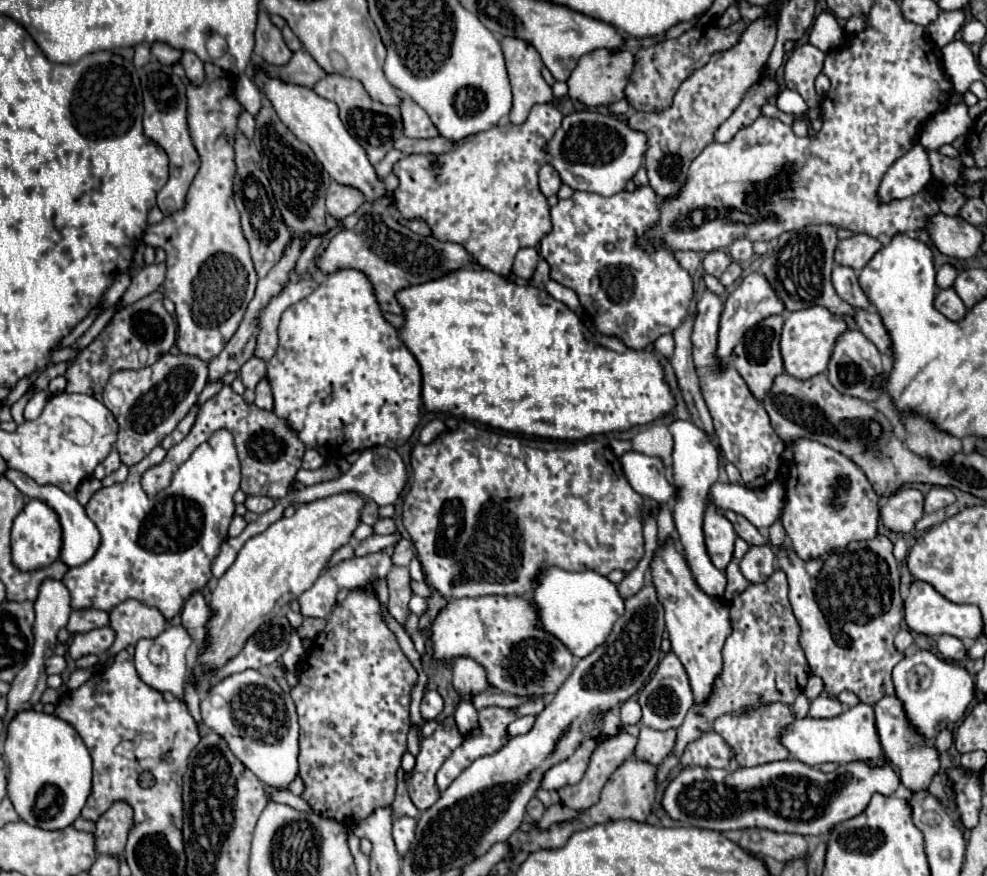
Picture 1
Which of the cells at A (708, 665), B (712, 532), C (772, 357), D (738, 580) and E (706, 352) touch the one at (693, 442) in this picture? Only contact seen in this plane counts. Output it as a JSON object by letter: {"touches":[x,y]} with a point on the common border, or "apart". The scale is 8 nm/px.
{"A":{"touches":[698,583]},"B":{"touches":[705,543]},"C":"apart","D":{"touches":[725,586]},"E":{"touches":[720,451]}}

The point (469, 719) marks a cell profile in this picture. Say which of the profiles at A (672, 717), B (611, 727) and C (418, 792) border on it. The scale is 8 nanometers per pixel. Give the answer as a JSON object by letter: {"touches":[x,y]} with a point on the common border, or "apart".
{"A":"apart","B":"apart","C":{"touches":[457,727]}}

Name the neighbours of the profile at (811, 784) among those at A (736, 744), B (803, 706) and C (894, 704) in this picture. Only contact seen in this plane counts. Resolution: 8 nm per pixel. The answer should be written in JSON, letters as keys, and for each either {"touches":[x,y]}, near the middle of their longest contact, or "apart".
{"A":{"touches":[762,763]},"B":"apart","C":{"touches":[896,772]}}

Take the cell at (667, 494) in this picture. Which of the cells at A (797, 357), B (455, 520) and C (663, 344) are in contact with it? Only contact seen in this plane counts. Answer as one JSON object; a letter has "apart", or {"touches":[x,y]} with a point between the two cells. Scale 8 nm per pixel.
{"A":"apart","B":{"touches":[629,482]},"C":"apart"}

